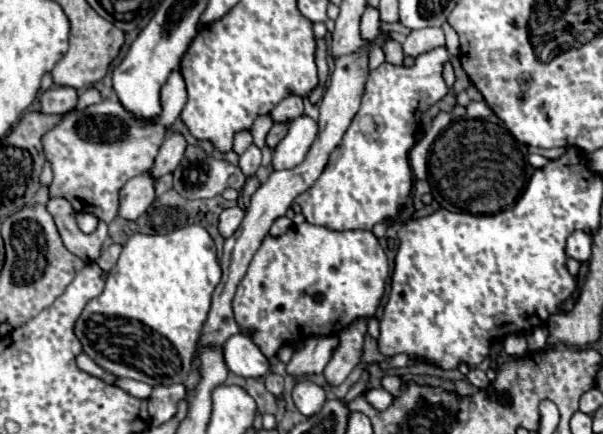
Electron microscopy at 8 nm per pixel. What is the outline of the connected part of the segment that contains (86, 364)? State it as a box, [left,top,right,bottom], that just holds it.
[75,354,115,382]

